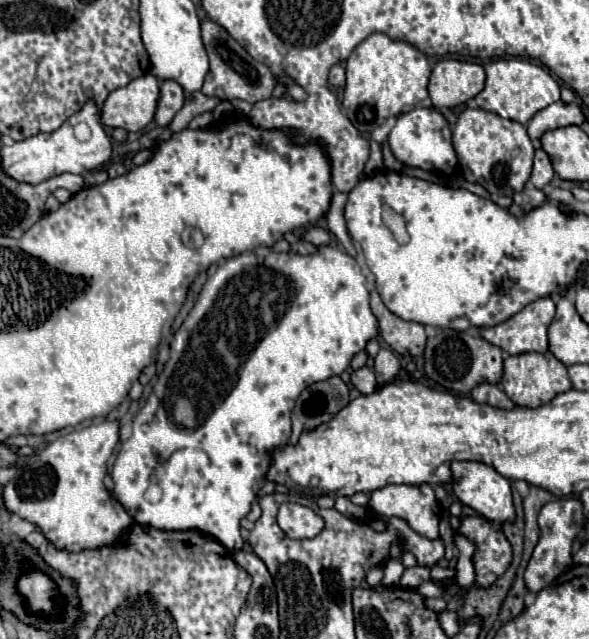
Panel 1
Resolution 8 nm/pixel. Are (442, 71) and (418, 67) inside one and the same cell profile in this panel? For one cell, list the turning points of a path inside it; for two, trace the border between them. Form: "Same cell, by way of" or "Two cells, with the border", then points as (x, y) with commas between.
Two cells, with the border (429, 98), (428, 77), (431, 73), (432, 63)

